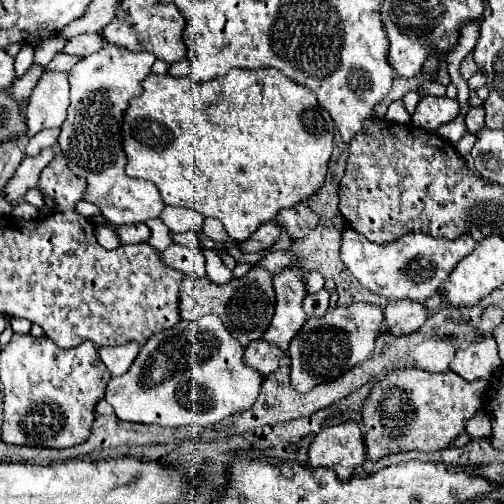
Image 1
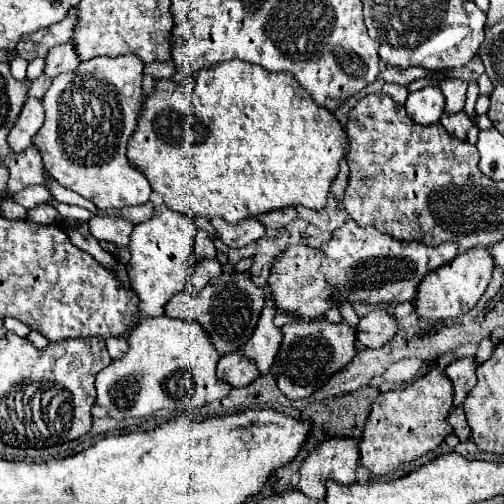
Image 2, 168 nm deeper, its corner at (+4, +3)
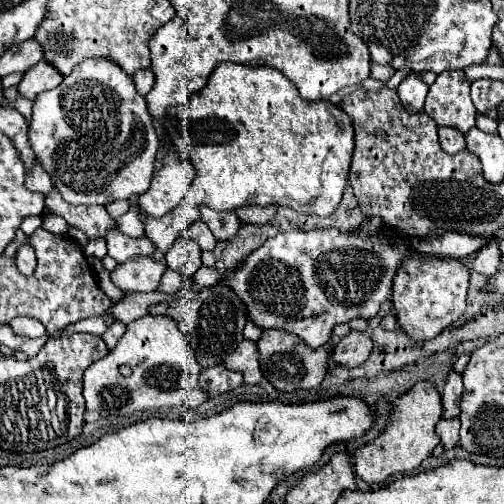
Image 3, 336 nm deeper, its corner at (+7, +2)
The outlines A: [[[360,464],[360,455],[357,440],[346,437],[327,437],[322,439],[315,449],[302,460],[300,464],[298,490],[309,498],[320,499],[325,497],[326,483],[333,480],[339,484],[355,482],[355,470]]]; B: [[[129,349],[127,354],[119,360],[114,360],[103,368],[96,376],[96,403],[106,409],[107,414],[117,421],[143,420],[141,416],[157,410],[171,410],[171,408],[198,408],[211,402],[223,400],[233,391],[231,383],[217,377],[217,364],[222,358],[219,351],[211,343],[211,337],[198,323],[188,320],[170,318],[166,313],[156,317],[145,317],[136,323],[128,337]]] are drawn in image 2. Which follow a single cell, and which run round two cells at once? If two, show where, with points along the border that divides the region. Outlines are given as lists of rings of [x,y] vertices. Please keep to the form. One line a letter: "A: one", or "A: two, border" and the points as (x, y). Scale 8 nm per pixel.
A: one
B: one

